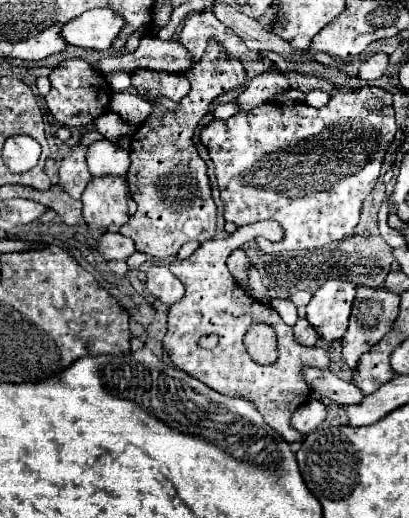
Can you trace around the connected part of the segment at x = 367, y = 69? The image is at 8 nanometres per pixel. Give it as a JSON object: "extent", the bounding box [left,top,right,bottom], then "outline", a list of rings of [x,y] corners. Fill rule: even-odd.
{"extent":[358,52,388,82],"outline":[[[380,52],[380,54],[374,54],[374,56],[370,56],[368,60],[362,62],[358,78],[366,80],[366,82],[372,82],[372,80],[384,76],[386,70],[388,70],[388,54]]]}

